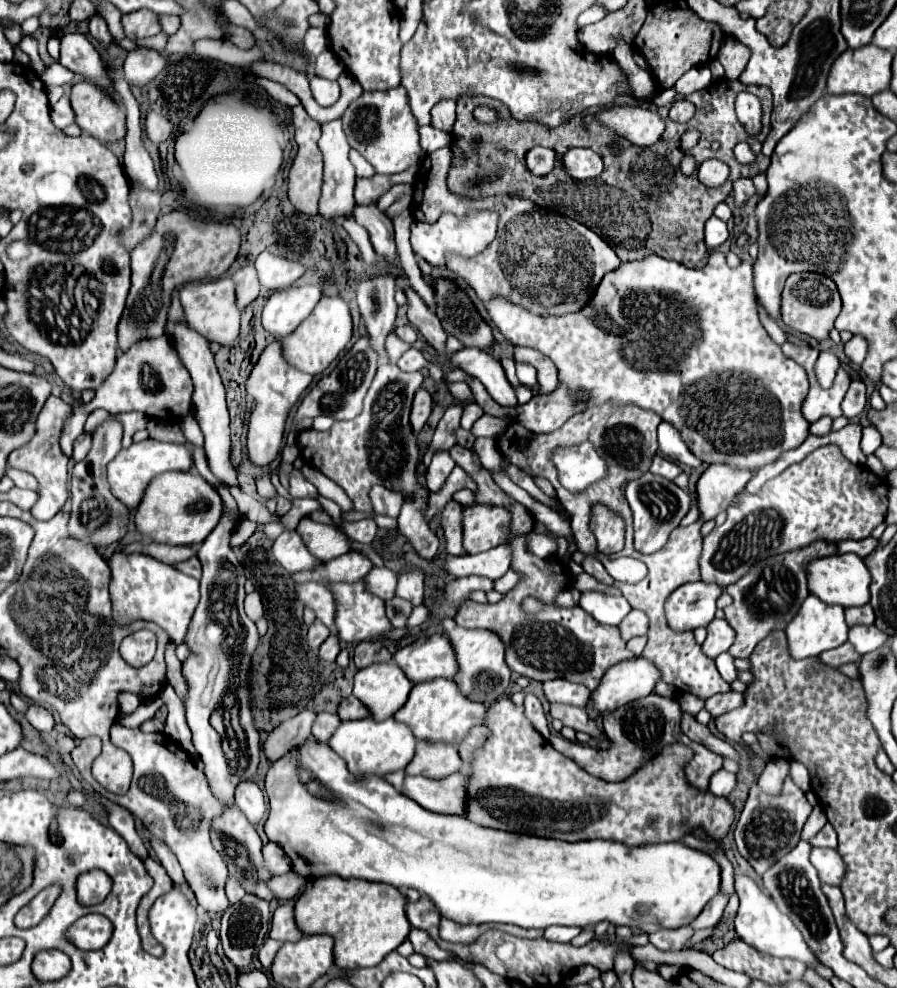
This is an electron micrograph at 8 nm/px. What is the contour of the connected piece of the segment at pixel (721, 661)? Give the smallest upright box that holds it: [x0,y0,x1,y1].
[716,652,736,682]

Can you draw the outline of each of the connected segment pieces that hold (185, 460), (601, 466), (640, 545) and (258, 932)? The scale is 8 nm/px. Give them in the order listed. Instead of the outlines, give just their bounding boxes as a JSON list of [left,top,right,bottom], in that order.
[[108,440,192,508],[552,442,606,492],[626,472,692,554],[220,894,270,970]]

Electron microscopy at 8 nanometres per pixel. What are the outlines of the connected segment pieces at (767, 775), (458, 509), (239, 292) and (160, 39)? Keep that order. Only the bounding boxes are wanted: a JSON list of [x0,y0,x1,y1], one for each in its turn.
[[758,760,790,794],[442,502,462,556],[232,266,260,308],[136,32,168,52]]

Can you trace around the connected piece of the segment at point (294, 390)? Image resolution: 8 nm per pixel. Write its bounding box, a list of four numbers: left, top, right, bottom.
[246,340,312,468]

